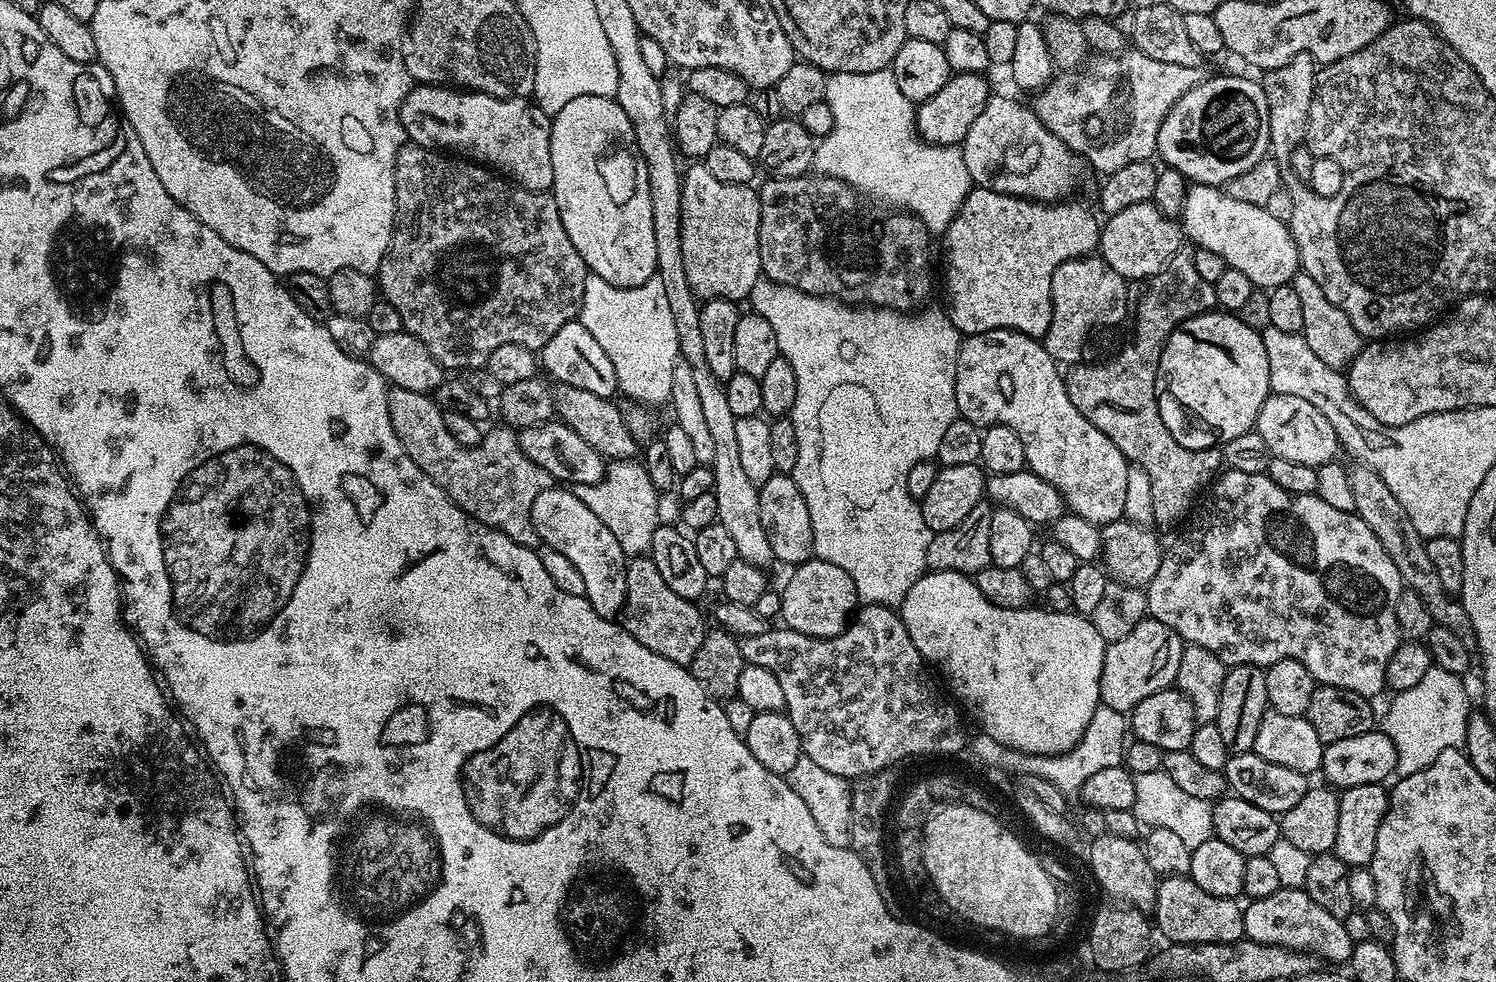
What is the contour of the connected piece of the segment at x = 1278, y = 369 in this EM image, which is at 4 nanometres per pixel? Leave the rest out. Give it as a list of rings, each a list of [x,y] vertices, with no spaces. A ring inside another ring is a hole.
[[[1267,327],[1262,332],[1266,346],[1266,362],[1270,362],[1269,389],[1278,394],[1294,394],[1294,398],[1306,398],[1310,406],[1314,406],[1334,426],[1334,430],[1350,430],[1356,424],[1356,416],[1364,416],[1364,424],[1372,424],[1372,428],[1384,425],[1374,418],[1374,414],[1366,411],[1348,390],[1348,382],[1343,371],[1326,366],[1314,350],[1304,341],[1301,333],[1286,334],[1286,330]],[[1340,416],[1348,416],[1348,426],[1340,428]]]

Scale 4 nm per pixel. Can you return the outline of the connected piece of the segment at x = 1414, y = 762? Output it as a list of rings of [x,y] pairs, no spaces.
[[[1434,666],[1426,670],[1426,675],[1416,685],[1410,686],[1410,690],[1397,692],[1391,697],[1392,705],[1384,712],[1382,730],[1390,742],[1394,742],[1394,750],[1398,754],[1397,777],[1426,770],[1426,766],[1430,766],[1430,762],[1434,762],[1442,750],[1463,749],[1470,715],[1464,682],[1461,677]]]

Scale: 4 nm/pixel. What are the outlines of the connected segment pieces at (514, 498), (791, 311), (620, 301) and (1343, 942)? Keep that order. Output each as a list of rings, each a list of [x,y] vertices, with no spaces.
[[[393,387],[388,394],[388,409],[394,426],[394,434],[398,434],[406,454],[410,454],[410,458],[414,458],[416,465],[431,480],[438,486],[442,486],[446,495],[464,513],[473,516],[475,520],[486,526],[497,528],[502,534],[506,534],[522,546],[534,549],[541,547],[540,536],[532,525],[531,506],[539,492],[553,487],[554,481],[546,470],[542,470],[537,464],[530,462],[530,458],[526,458],[526,454],[522,454],[519,435],[511,427],[499,426],[500,428],[492,429],[489,427],[478,446],[467,448],[458,442],[454,442],[450,430],[446,430],[441,405],[437,404],[431,395]]]
[[[762,278],[754,286],[750,297],[751,311],[757,312],[774,329],[778,338],[778,350],[790,366],[794,366],[794,375],[798,377],[798,398],[794,398],[794,406],[790,419],[794,422],[794,430],[798,430],[798,462],[790,473],[796,480],[798,490],[802,490],[802,498],[806,498],[806,510],[810,510],[810,526],[812,527],[812,550],[817,560],[834,562],[841,570],[846,570],[854,581],[857,597],[864,604],[881,604],[887,608],[899,606],[906,598],[910,586],[928,568],[928,547],[934,533],[926,526],[926,518],[922,518],[920,505],[908,492],[906,478],[910,478],[910,470],[920,460],[931,460],[938,450],[938,442],[946,434],[950,422],[958,419],[956,411],[956,359],[960,353],[962,334],[952,324],[952,317],[947,311],[925,307],[921,316],[911,316],[908,310],[893,310],[879,306],[853,306],[851,303],[827,296],[811,296],[799,292],[785,284],[776,284],[772,280]]]
[[[588,275],[578,319],[582,326],[586,326],[586,330],[590,330],[590,334],[594,334],[598,346],[606,350],[606,358],[614,362],[616,383],[621,393],[625,392],[630,399],[636,400],[632,402],[639,402],[644,406],[667,405],[671,401],[670,386],[674,386],[674,370],[680,360],[680,347],[678,330],[674,330],[674,314],[670,314],[670,306],[666,302],[659,276],[651,276],[637,288],[619,288],[602,278]]]
[[[1282,886],[1267,898],[1248,900],[1244,908],[1244,934],[1254,942],[1311,952],[1321,961],[1328,963],[1329,960],[1332,966],[1347,965],[1352,953],[1353,942],[1346,934],[1344,921],[1322,910],[1322,906],[1318,906],[1318,902],[1314,902],[1314,898],[1310,898],[1310,894],[1306,894],[1300,886]]]

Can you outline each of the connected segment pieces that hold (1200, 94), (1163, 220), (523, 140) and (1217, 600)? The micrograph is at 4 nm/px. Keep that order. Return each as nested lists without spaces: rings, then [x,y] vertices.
[[[1216,76],[1213,80],[1201,79],[1198,86],[1178,98],[1158,130],[1156,150],[1159,159],[1164,159],[1167,167],[1180,172],[1186,181],[1222,186],[1265,159],[1269,155],[1269,142],[1270,110],[1266,106],[1263,83],[1256,81],[1255,84],[1244,76]]]
[[[1152,202],[1130,206],[1122,214],[1114,214],[1103,221],[1100,229],[1098,255],[1129,282],[1147,281],[1167,268],[1170,258],[1181,251],[1182,228],[1175,219],[1164,216]]]
[[[416,84],[404,97],[400,107],[400,121],[404,127],[405,137],[413,144],[421,144],[423,148],[433,150],[451,150],[469,161],[487,166],[501,177],[531,192],[546,192],[551,189],[554,178],[550,154],[552,120],[531,99],[487,96],[485,92],[457,90],[439,84]]]
[[[1224,470],[1215,477],[1208,501],[1200,512],[1200,517],[1193,522],[1160,557],[1158,574],[1146,585],[1148,593],[1148,616],[1158,622],[1166,622],[1170,630],[1174,630],[1184,639],[1185,644],[1197,644],[1202,650],[1210,650],[1225,666],[1238,664],[1255,664],[1267,666],[1282,658],[1294,658],[1310,670],[1317,685],[1342,686],[1342,690],[1354,690],[1354,694],[1362,694],[1376,698],[1386,688],[1386,666],[1402,643],[1398,630],[1398,618],[1394,615],[1394,606],[1398,606],[1398,594],[1402,581],[1398,574],[1398,566],[1390,562],[1390,554],[1382,550],[1382,542],[1374,538],[1374,530],[1362,522],[1355,512],[1338,510],[1322,502],[1318,495],[1291,496],[1286,490],[1274,486],[1274,482],[1263,472],[1258,474],[1242,474],[1242,470]]]

